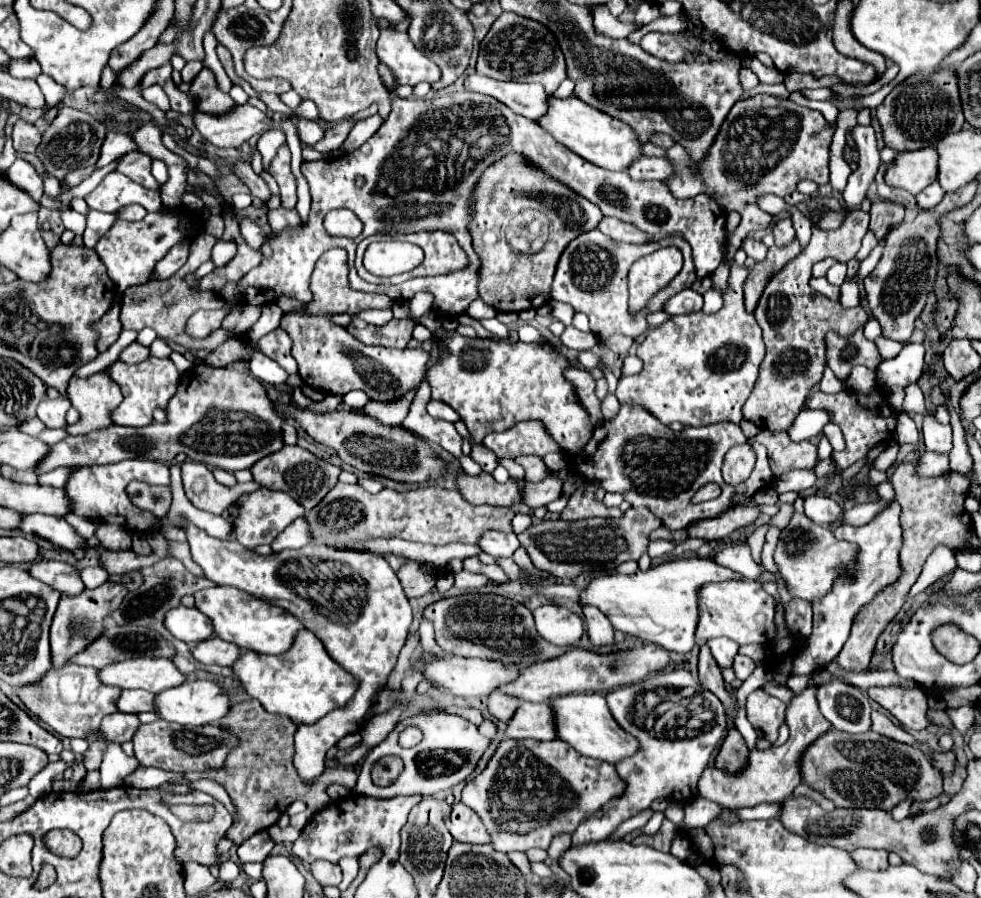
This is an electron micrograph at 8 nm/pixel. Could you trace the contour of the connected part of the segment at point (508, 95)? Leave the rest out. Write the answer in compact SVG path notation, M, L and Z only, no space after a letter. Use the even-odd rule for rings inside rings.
M467 75L465 89L495 97L503 105L511 107L517 115L537 121L547 111L547 93L539 83L505 83L487 79L483 75Z

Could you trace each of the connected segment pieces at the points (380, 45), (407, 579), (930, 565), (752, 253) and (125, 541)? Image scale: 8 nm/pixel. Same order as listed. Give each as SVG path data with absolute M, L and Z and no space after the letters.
M385 17L377 19L377 27L381 31L381 37L377 41L377 57L383 65L391 69L395 81L399 85L437 81L441 77L439 67L435 67L431 59L415 49L405 31L395 31L391 25L393 23Z
M409 563L399 571L399 581L403 585L403 591L409 599L417 599L431 591L435 587L435 575L431 573L433 569L421 563Z
M939 545L935 549L935 553L929 555L927 563L923 565L923 571L917 579L917 583L911 587L909 595L907 595L907 601L915 599L915 595L919 595L921 591L925 591L927 587L931 587L935 581L939 581L941 577L953 573L957 569L957 563L955 563L955 553L945 547L945 545Z
M745 239L743 241L743 249L747 251L747 255L749 257L753 257L755 261L765 261L765 255L767 255L767 247L765 247L765 243L761 243L761 241L753 241L753 239Z
M101 523L101 525L97 525L95 535L99 537L99 541L103 543L105 549L119 551L119 549L129 549L131 547L131 535L133 533L127 527L121 527L121 525Z

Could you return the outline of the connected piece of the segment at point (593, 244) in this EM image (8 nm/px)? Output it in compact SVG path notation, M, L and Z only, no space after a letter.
M593 229L587 233L581 233L567 245L563 255L559 257L559 265L555 271L555 279L551 285L551 299L569 303L575 311L585 313L589 317L591 331L599 335L601 339L621 333L637 339L643 335L649 325L641 317L631 317L629 313L629 291L627 291L627 271L631 263L647 253L653 253L659 243L621 243L605 237L601 231Z

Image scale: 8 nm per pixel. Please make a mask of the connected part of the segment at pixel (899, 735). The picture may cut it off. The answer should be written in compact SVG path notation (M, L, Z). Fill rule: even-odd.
M873 711L873 713L871 713L871 731L879 733L879 735L885 735L885 737L889 737L889 739L907 743L907 745L915 745L913 735L909 735L907 731L903 731L899 725L895 725L895 723L893 723L885 713L881 713L881 711Z

